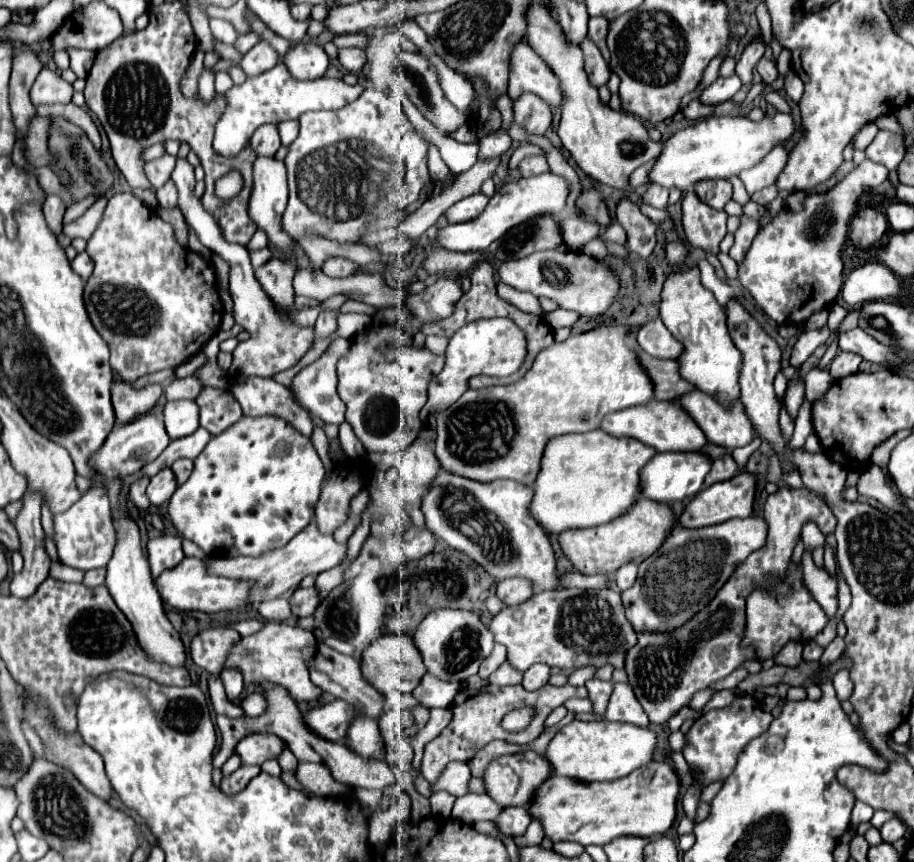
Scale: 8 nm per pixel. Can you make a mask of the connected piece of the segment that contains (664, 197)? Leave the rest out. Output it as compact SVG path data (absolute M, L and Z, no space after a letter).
M648 184L648 190L644 194L644 200L654 208L666 208L668 202L668 190L660 188L658 184Z

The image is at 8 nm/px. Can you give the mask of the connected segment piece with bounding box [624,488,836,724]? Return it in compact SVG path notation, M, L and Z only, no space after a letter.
M778 488L766 498L764 518L770 526L766 544L736 566L724 588L720 588L720 594L712 598L712 604L708 604L700 616L694 616L684 628L674 628L672 632L636 632L638 642L628 648L624 668L626 674L638 674L638 702L650 722L666 724L670 716L688 706L688 700L692 700L698 690L708 688L752 660L752 648L740 648L740 640L744 640L746 598L752 590L760 588L760 584L768 584L768 574L784 576L806 522L816 522L824 536L836 528L836 518L824 496L808 488Z

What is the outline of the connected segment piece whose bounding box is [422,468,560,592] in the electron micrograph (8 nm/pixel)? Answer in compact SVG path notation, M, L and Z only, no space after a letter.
M440 468L434 484L422 500L422 512L426 516L426 526L442 540L448 542L450 548L464 552L478 566L482 566L496 580L502 578L526 578L530 580L534 592L542 590L558 590L560 578L556 574L556 558L550 546L548 534L544 534L542 526L536 524L528 514L528 500L532 500L532 488L514 482L514 480L494 480L490 484L466 480L462 476L450 474Z

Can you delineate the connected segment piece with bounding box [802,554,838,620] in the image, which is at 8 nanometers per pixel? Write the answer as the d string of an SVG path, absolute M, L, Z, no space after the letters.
M802 556L802 572L804 572L804 586L808 592L812 592L812 598L820 604L829 620L832 620L837 612L838 600L836 600L836 578L832 578L828 572L814 566L812 556Z

